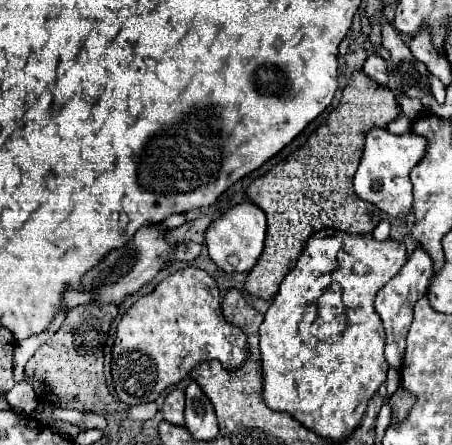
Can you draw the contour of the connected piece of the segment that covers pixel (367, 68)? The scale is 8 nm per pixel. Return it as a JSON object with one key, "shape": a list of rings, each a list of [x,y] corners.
{"shape":[[[371,55],[371,57],[367,57],[367,61],[365,61],[365,65],[363,65],[363,71],[365,71],[373,81],[377,81],[379,85],[387,85],[387,81],[389,81],[387,61],[385,61],[381,55]]]}

